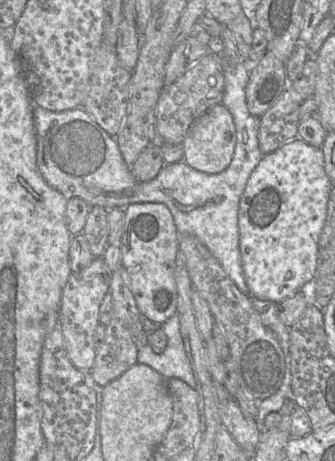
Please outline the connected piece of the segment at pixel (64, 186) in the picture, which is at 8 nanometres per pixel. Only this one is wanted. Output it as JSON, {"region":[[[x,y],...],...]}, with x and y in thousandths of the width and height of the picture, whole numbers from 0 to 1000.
{"region":[[[713,132],[701,143],[669,141],[669,206],[663,226],[696,254],[704,280],[704,312],[684,360],[648,377],[588,371],[549,349],[493,356],[451,393],[403,388],[391,362],[370,349],[352,312],[248,234],[182,243],[99,232],[107,284],[110,362],[146,403],[176,414],[200,434],[218,427],[251,434],[272,451],[299,447],[313,456],[373,453],[403,440],[484,440],[510,460],[534,510],[591,516],[657,568],[687,605],[749,653],[773,679],[782,701],[827,731],[851,779],[851,811],[842,835],[812,859],[773,872],[764,918],[776,937],[794,937],[788,911],[809,894],[833,894],[869,863],[869,766],[866,716],[830,685],[830,659],[779,651],[743,629],[722,579],[713,536],[710,460],[713,438],[737,393],[779,349],[770,284],[776,256],[746,247],[734,223],[734,187],[746,143]]]}

